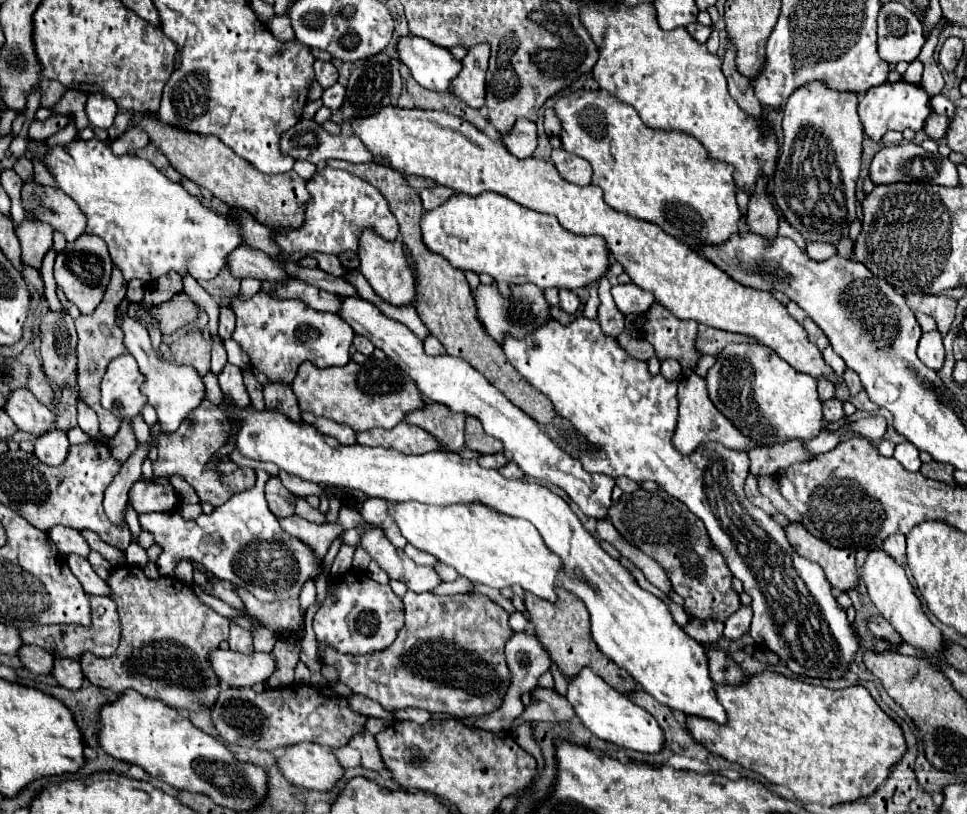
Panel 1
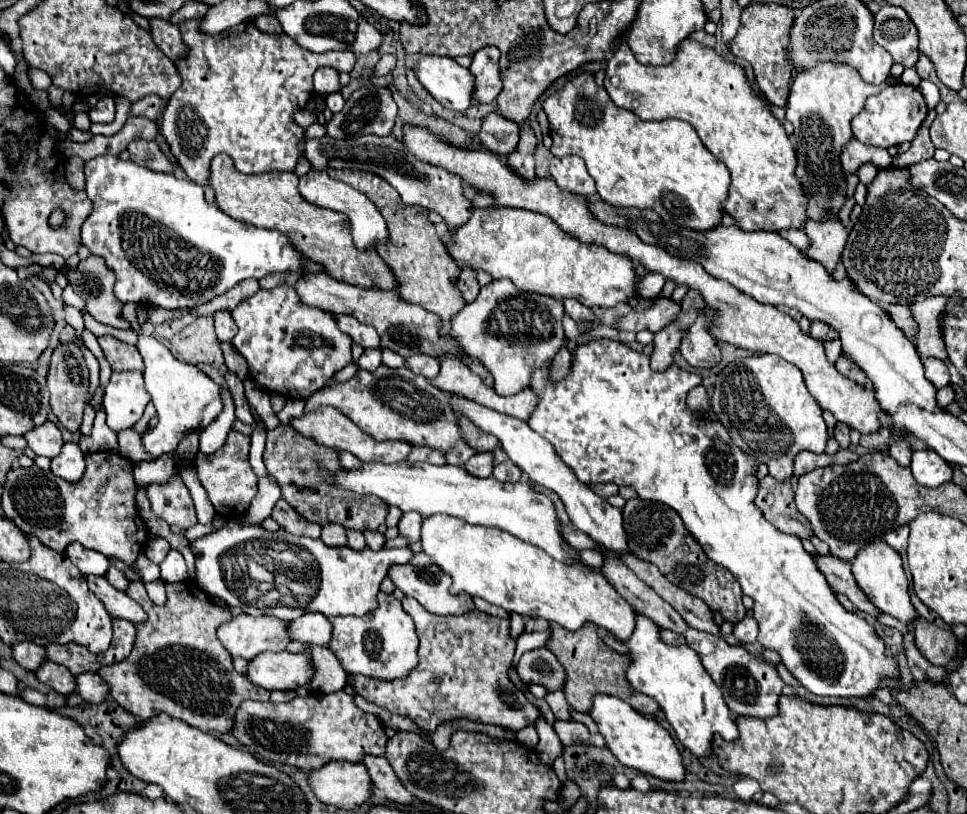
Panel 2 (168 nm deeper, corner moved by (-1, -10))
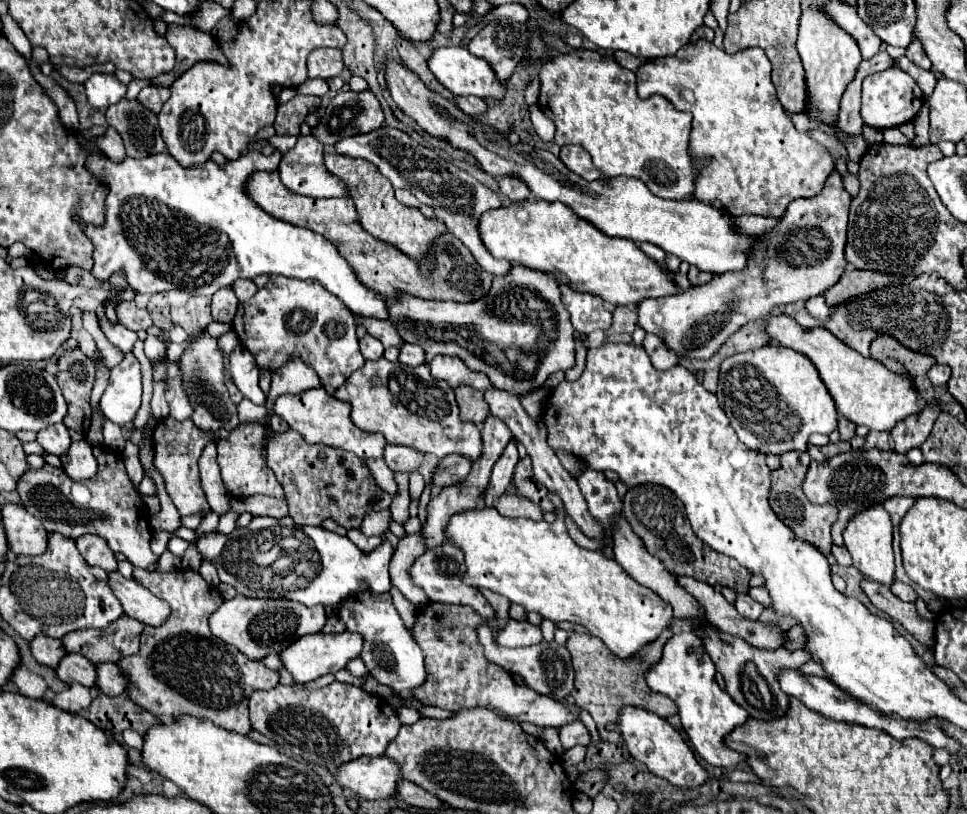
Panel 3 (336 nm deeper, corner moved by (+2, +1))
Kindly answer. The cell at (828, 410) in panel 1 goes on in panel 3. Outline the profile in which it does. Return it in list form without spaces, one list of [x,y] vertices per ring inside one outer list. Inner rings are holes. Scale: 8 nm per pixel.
[[[840,416],[838,420],[838,432],[842,440],[852,440],[856,436],[856,424],[852,424],[850,420],[846,420],[844,416]]]

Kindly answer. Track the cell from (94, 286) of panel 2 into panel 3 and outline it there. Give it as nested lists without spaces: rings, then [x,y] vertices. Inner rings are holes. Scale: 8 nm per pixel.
[[[126,300],[120,302],[118,320],[120,320],[120,324],[124,324],[126,328],[130,328],[134,332],[138,332],[140,328],[146,330],[146,328],[152,326],[152,318],[150,318],[148,310],[138,310],[132,300],[130,302],[126,302]],[[140,318],[142,318],[142,324],[140,324]]]

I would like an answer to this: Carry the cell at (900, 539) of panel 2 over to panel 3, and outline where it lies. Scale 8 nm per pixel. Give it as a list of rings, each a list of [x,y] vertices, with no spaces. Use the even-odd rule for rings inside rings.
[[[892,496],[892,498],[888,498],[888,500],[884,502],[884,508],[886,508],[890,514],[904,516],[912,504],[914,504],[914,498],[912,498],[912,496]]]

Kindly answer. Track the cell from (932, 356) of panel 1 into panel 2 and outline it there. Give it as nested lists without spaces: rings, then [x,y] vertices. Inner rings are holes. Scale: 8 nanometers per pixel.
[[[923,357],[921,361],[923,361],[923,365],[925,365],[925,371],[927,371],[925,375],[927,375],[927,379],[929,379],[931,383],[935,383],[937,389],[941,389],[941,387],[945,387],[945,385],[949,383],[949,369],[947,369],[947,365],[945,365],[941,359]]]

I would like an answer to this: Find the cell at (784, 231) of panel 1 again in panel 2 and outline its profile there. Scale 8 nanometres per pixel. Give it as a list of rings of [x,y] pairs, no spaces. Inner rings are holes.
[[[621,39],[605,67],[605,89],[617,107],[633,111],[643,121],[681,119],[697,131],[703,145],[731,171],[725,211],[737,221],[737,227],[745,231],[803,227],[805,195],[795,177],[793,145],[769,107],[751,93],[739,65],[725,61],[693,39],[683,39],[677,45],[675,59],[669,65],[643,65]]]

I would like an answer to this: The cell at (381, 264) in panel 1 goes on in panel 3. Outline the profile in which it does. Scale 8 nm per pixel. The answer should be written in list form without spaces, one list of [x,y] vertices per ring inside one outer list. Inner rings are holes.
[[[300,136],[296,146],[280,160],[280,180],[296,194],[314,198],[346,196],[346,186],[334,178],[322,162],[324,148],[314,136]]]

